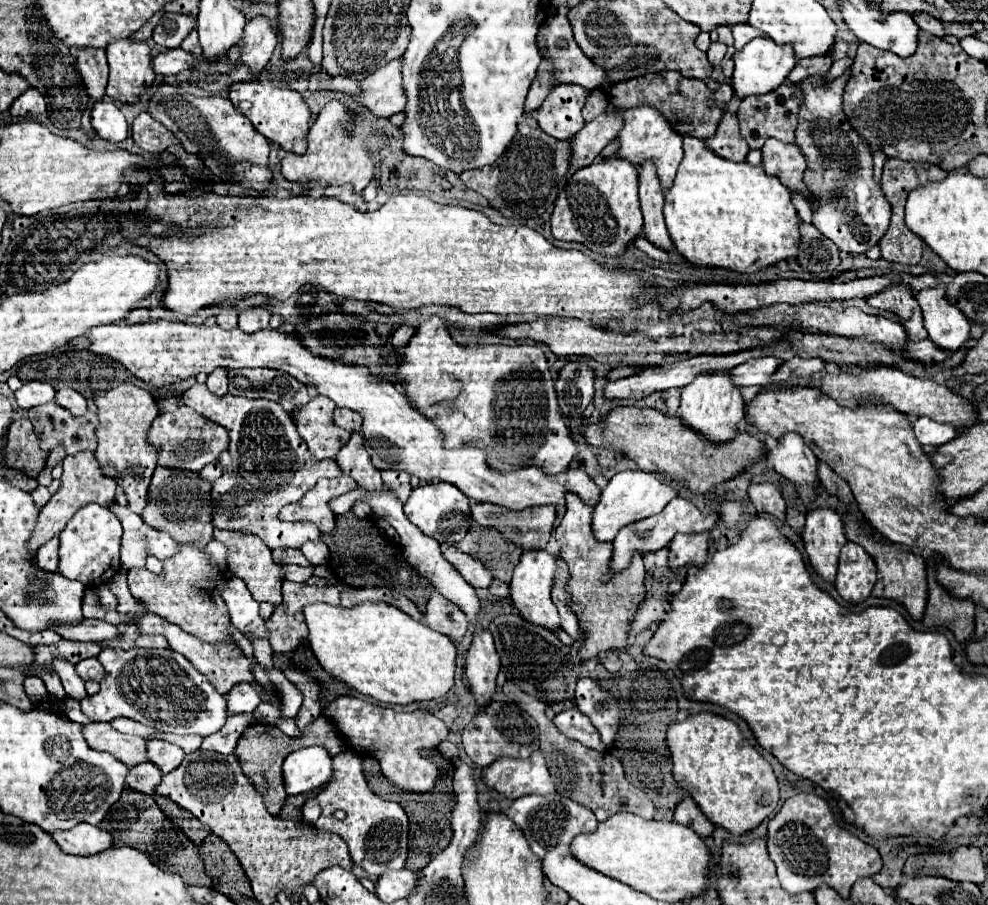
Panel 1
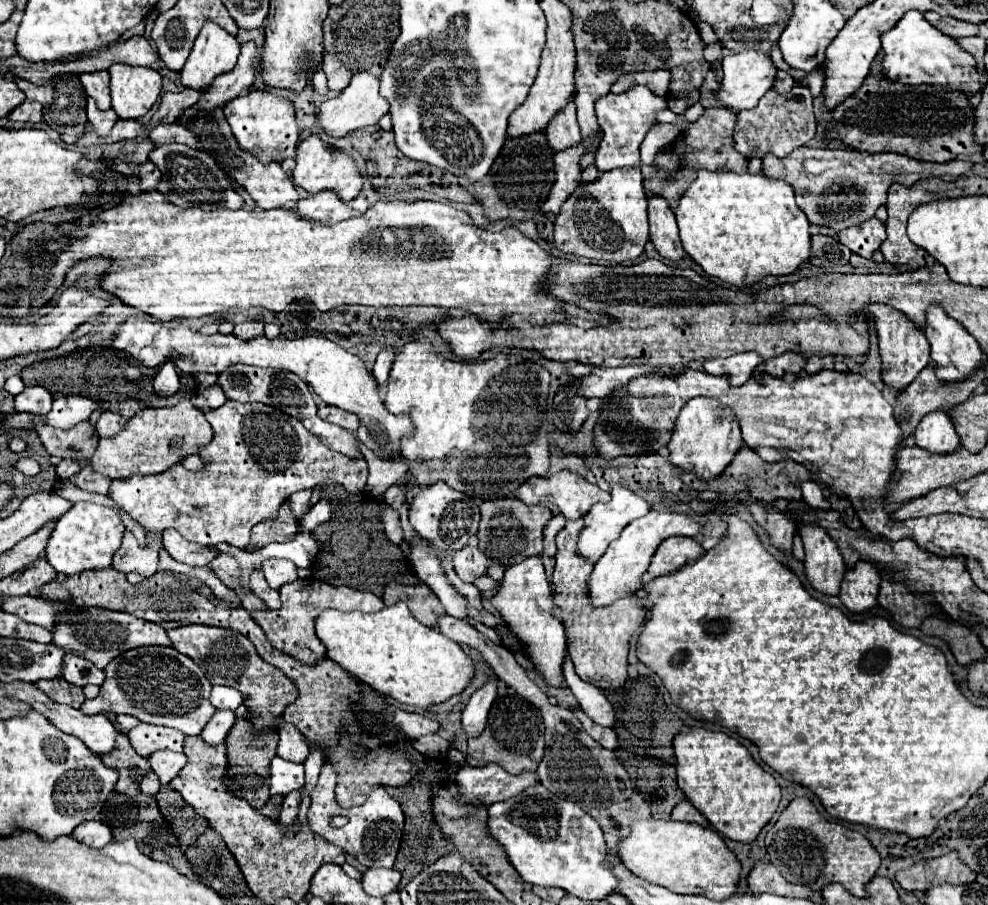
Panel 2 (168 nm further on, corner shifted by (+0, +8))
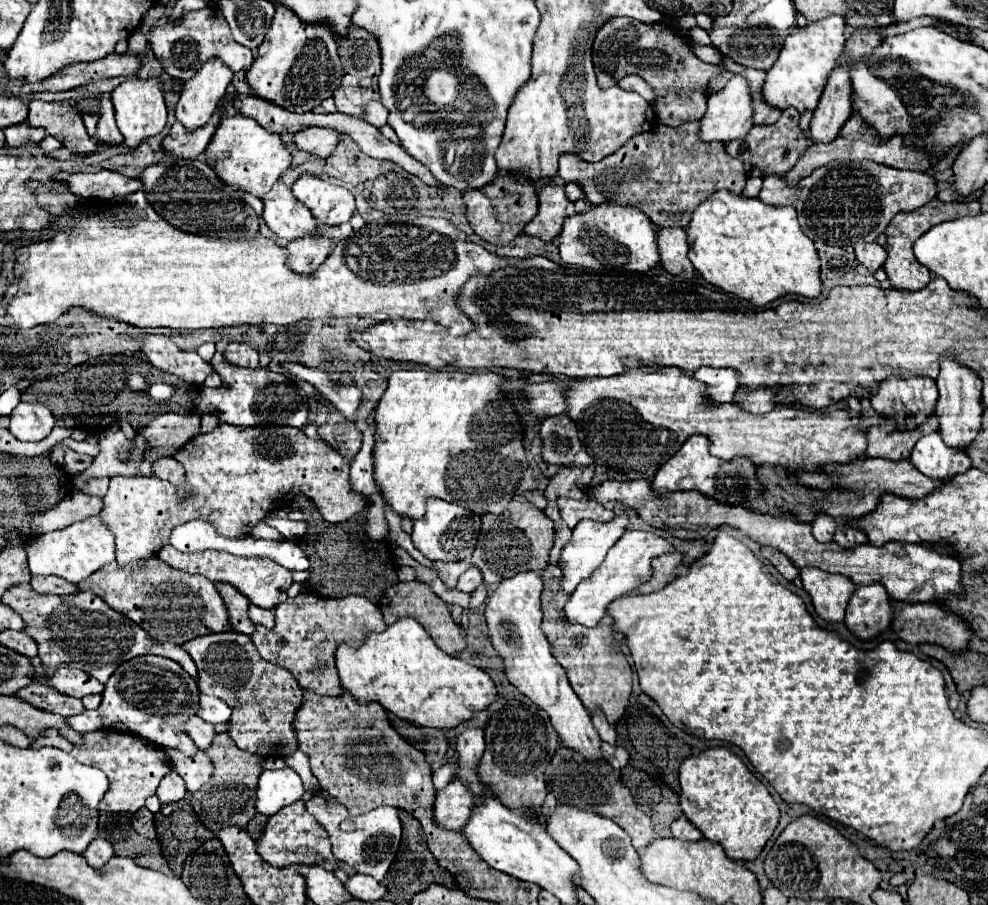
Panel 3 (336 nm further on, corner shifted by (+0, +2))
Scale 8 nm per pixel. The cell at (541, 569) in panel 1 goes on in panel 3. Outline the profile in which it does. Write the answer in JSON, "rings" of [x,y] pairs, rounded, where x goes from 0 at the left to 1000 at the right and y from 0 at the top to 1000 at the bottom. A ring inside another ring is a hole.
{"rings":[[[527,632],[505,645],[505,650],[497,656],[491,672],[497,712],[509,727],[515,754],[556,789],[558,800],[562,802],[572,824],[588,831],[594,840],[600,838],[608,840],[610,838],[606,831],[608,815],[598,800],[598,791],[584,771],[584,767],[580,765],[578,756],[574,754],[570,736],[564,731],[564,727],[560,727],[560,714],[558,709],[554,709],[548,696],[548,665],[546,665],[548,652],[550,641],[544,632]]]}

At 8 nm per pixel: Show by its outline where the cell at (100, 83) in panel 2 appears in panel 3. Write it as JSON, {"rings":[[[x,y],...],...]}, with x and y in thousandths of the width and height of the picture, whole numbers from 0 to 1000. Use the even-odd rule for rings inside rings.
{"rings":[[[102,104],[100,106],[100,135],[98,135],[98,152],[100,157],[104,159],[122,159],[124,152],[122,152],[122,146],[116,137],[116,130],[114,130],[114,115],[110,110],[110,104]]]}

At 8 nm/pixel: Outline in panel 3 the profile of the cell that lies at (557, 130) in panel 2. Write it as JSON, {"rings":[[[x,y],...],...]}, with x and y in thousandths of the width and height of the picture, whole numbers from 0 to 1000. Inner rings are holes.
{"rings":[[[705,133],[685,141],[669,137],[659,146],[645,148],[629,166],[604,181],[592,179],[586,170],[568,170],[564,192],[570,201],[586,201],[598,225],[643,225],[665,252],[695,252],[701,232],[720,212],[736,208],[748,214],[756,199],[750,177],[738,175],[732,157],[710,157],[710,152],[705,152],[707,139]]]}

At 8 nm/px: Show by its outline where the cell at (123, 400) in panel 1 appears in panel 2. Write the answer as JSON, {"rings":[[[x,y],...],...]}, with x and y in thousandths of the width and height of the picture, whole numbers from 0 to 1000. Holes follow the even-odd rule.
{"rings":[[[104,455],[100,466],[98,466],[98,477],[100,482],[116,482],[116,477],[122,477],[122,473],[127,469],[122,466],[122,457],[114,457],[114,455]]]}

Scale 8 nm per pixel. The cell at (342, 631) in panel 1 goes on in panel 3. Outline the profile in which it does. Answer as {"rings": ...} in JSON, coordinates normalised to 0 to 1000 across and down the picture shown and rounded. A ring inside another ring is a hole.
{"rings":[[[406,683],[388,698],[371,701],[361,714],[343,709],[339,731],[345,758],[361,773],[380,773],[400,791],[424,802],[459,804],[503,771],[493,743],[448,720],[418,683]]]}

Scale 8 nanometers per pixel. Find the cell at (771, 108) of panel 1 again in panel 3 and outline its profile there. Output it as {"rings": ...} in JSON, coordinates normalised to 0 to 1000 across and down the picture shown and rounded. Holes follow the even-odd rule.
{"rings":[[[803,119],[793,122],[786,137],[762,139],[752,155],[736,157],[736,168],[754,181],[754,190],[758,194],[776,194],[776,192],[793,194],[805,183],[805,179],[813,172],[815,164],[819,161],[819,152],[815,150],[817,146],[811,144],[809,130],[811,130],[811,126],[807,122],[803,122]]]}

